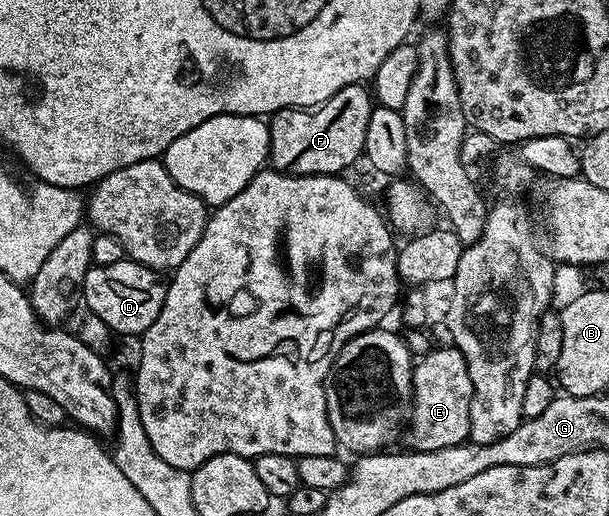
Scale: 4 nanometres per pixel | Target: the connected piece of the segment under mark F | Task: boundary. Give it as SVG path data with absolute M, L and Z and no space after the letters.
M362 84L346 85L337 95L312 109L280 109L270 118L270 168L280 173L313 175L342 174L364 156L366 124L373 108L373 97Z

